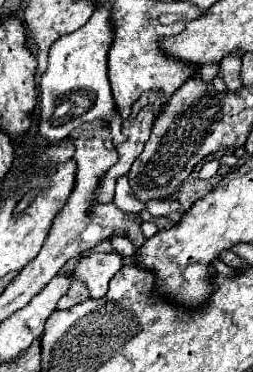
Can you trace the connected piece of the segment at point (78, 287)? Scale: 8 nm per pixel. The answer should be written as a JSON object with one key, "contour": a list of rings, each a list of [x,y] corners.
{"contour":[[[73,278],[67,294],[57,302],[57,310],[65,310],[65,308],[71,308],[83,300],[89,298],[89,290],[85,290],[85,282],[81,282],[79,278]]]}

